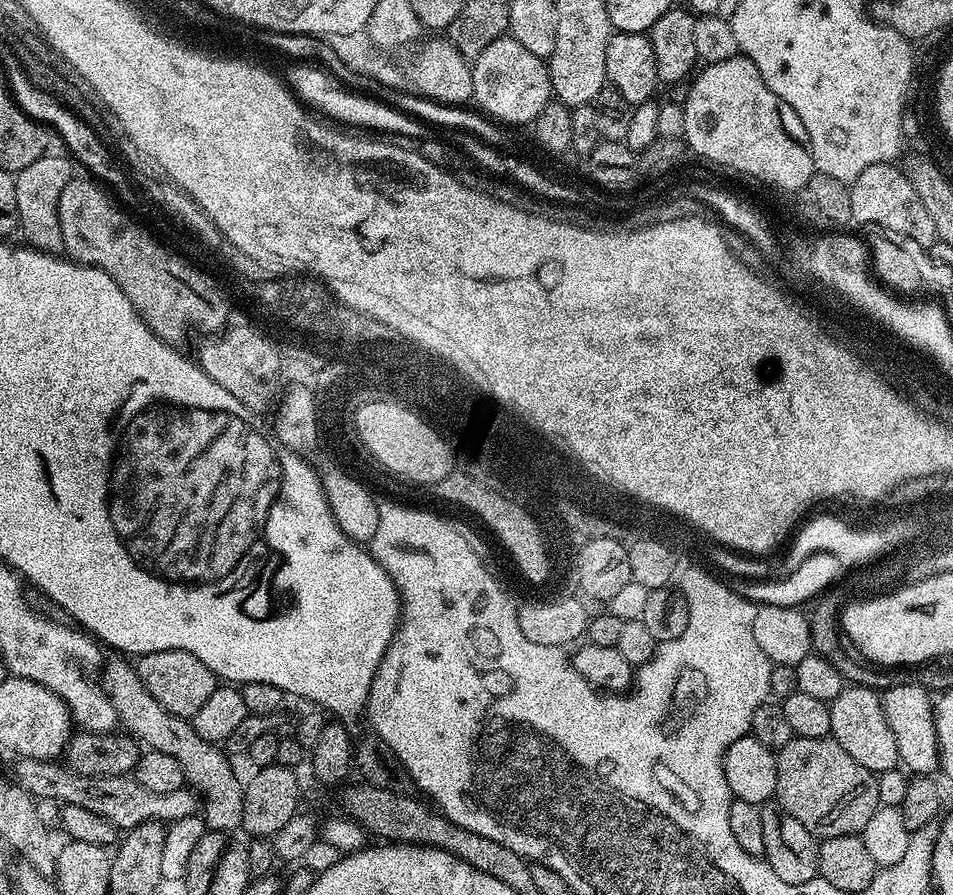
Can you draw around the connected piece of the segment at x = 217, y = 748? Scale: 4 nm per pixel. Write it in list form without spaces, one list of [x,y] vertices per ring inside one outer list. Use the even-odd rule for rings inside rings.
[[[109,659],[103,665],[102,687],[114,706],[123,731],[139,741],[145,749],[153,748],[164,754],[170,754],[170,758],[176,759],[182,766],[185,781],[202,797],[202,819],[205,825],[213,832],[235,833],[237,831],[235,828],[239,829],[244,823],[244,790],[242,780],[236,777],[236,772],[232,769],[233,761],[228,753],[221,745],[206,742],[206,738],[198,738],[198,734],[185,717],[170,714],[170,710],[166,710],[160,703],[154,702],[154,698],[150,698],[150,690],[146,690],[146,686],[142,686],[135,667],[124,661],[127,659],[116,659],[120,660]]]

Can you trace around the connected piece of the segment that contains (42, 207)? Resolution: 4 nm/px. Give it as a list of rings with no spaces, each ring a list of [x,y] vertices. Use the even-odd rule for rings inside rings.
[[[45,154],[38,162],[30,162],[20,172],[16,173],[18,186],[18,210],[20,211],[19,231],[31,247],[39,252],[60,254],[64,252],[62,242],[62,226],[58,218],[58,198],[62,198],[62,190],[74,178],[73,161],[67,155],[52,156]]]

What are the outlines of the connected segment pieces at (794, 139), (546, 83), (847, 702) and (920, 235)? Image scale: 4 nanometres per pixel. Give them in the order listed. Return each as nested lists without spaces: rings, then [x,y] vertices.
[[[737,54],[726,61],[704,64],[687,89],[688,97],[683,105],[686,114],[684,140],[692,152],[700,149],[703,159],[706,156],[716,157],[716,166],[721,169],[733,168],[732,172],[736,174],[748,169],[763,179],[773,180],[775,184],[782,185],[785,194],[799,193],[807,186],[816,167],[812,161],[810,142],[806,138],[806,126],[802,126],[802,118],[798,118],[798,114],[794,114],[794,110],[790,110],[790,106],[786,106],[786,102],[782,102],[782,98],[778,98],[778,94],[774,94],[766,82],[762,82],[758,66],[754,66],[748,56]]]
[[[511,34],[499,36],[471,61],[471,66],[475,107],[480,112],[488,108],[488,117],[505,126],[531,125],[553,99],[545,57],[530,54],[530,50],[526,50],[526,46],[522,46],[522,42],[515,40]]]
[[[845,686],[842,694],[838,694],[838,698],[834,698],[828,706],[830,730],[832,731],[831,739],[836,740],[838,746],[842,746],[842,750],[846,750],[846,754],[850,754],[850,758],[854,758],[854,762],[858,762],[858,766],[866,766],[866,770],[877,774],[886,770],[894,770],[900,764],[898,742],[894,742],[894,730],[890,730],[890,726],[886,723],[886,714],[882,714],[880,698],[881,693],[875,692],[872,688]]]
[[[895,163],[866,166],[866,170],[862,170],[862,174],[851,181],[848,193],[853,221],[857,225],[873,224],[873,229],[895,234],[921,249],[931,249],[937,243],[934,222],[926,211],[926,206],[922,206],[922,198],[918,198],[918,190],[914,190],[907,171],[903,167],[896,167],[900,166]]]

